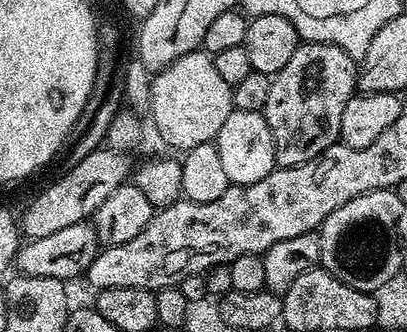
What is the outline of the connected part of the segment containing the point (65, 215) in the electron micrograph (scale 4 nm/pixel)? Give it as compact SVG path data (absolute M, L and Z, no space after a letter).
M99 146L80 162L63 171L59 180L54 180L26 209L20 212L20 232L23 237L35 240L48 238L64 226L76 226L89 221L94 211L105 202L116 186L127 183L132 176L131 157L125 152L113 152L111 148Z

